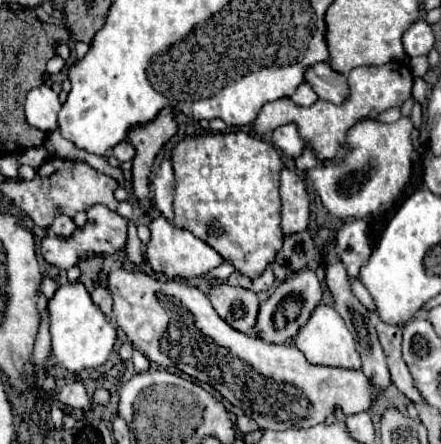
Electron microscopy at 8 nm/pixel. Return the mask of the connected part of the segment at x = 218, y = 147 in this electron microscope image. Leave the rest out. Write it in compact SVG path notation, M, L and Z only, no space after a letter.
M225 132L207 134L199 138L181 140L171 154L175 170L175 220L179 228L191 230L197 238L217 250L229 264L249 278L261 276L269 262L275 260L283 244L281 232L281 198L279 198L279 172L283 168L281 156L273 144L263 142L255 134Z

